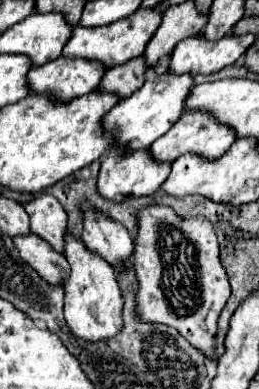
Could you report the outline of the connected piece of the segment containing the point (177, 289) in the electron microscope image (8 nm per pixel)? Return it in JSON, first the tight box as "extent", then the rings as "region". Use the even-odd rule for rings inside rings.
{"extent":[125,205,231,357],"region":[[[165,205],[143,207],[137,211],[137,221],[139,233],[133,257],[125,265],[135,269],[139,285],[135,311],[139,319],[177,329],[205,357],[213,357],[217,317],[231,295],[227,273],[219,261],[219,243],[213,225],[203,215],[181,219]]]}

